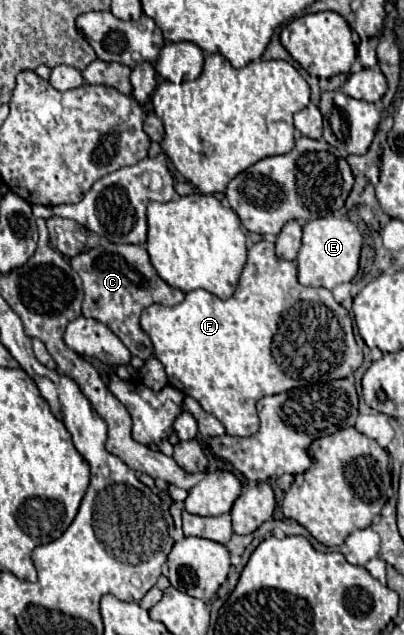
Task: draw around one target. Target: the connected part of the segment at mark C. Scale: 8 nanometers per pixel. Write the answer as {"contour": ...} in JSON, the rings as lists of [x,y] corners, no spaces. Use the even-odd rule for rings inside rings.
{"contour":[[[102,242],[100,246],[70,258],[70,266],[78,272],[84,282],[84,304],[82,314],[106,324],[122,344],[138,358],[148,360],[152,356],[152,342],[148,334],[140,328],[140,314],[150,304],[180,304],[184,292],[168,286],[152,268],[148,252],[144,246],[132,244],[112,244]]]}

